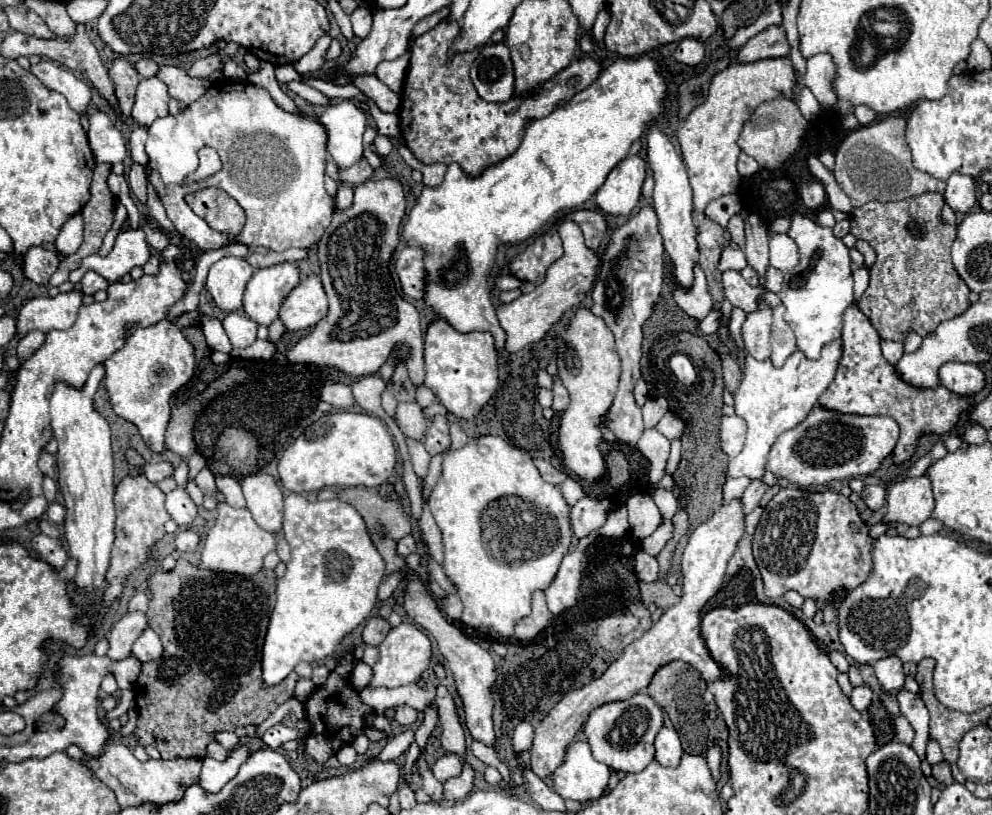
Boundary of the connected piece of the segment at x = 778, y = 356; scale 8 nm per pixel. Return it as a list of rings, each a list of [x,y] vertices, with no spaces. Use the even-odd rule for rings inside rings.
[[[778,305],[772,309],[774,311],[774,323],[772,323],[772,363],[776,367],[780,367],[788,355],[792,355],[796,351],[796,339],[794,339],[794,331],[792,327],[784,321],[784,307]]]

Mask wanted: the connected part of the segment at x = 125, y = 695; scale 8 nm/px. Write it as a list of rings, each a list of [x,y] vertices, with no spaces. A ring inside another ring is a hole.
[[[132,689],[122,690],[118,705],[113,710],[107,712],[107,719],[120,718],[123,714],[127,713],[130,708],[136,705],[135,697],[135,692]]]

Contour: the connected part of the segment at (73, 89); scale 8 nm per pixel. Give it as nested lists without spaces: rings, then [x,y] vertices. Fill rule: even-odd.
[[[42,59],[38,65],[30,67],[30,73],[36,75],[48,89],[62,93],[70,107],[78,113],[88,113],[88,103],[90,103],[90,87],[76,79],[76,75],[70,69],[62,69],[50,59]]]

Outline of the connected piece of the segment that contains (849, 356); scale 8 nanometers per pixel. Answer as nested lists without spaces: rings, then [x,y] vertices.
[[[852,303],[844,311],[844,327],[842,327],[842,359],[836,371],[834,381],[822,393],[818,403],[826,409],[836,409],[840,413],[854,415],[888,415],[900,425],[900,439],[892,453],[894,465],[902,465],[916,455],[918,439],[926,433],[944,435],[956,429],[962,413],[974,407],[970,397],[956,395],[954,391],[938,385],[936,389],[920,389],[906,383],[894,365],[890,365],[880,351],[880,335],[870,323],[870,319],[860,311],[856,303]]]

